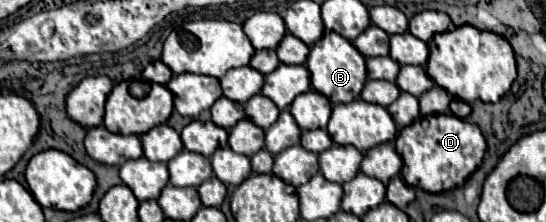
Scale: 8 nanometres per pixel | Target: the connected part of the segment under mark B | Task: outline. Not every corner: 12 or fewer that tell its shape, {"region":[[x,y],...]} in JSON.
{"region":[[336,32],[310,50],[312,86],[332,104],[352,102],[366,58]]}

